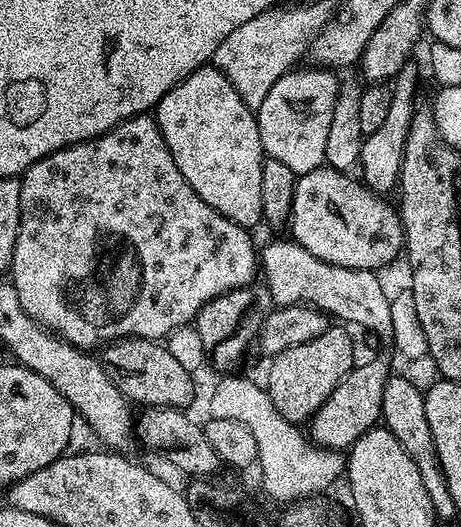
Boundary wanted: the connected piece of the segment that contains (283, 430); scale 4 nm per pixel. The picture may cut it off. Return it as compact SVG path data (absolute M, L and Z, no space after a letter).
M231 373L228 379L223 379L211 391L210 418L229 417L233 421L245 421L253 438L257 440L257 467L263 470L263 491L271 499L276 499L282 505L290 505L297 499L308 499L316 493L323 493L335 478L342 476L345 471L345 459L338 450L318 446L305 438L302 430L292 430L292 423L285 421L277 409L273 409L273 401L267 395L266 386L254 383L251 379L242 379L241 376Z

